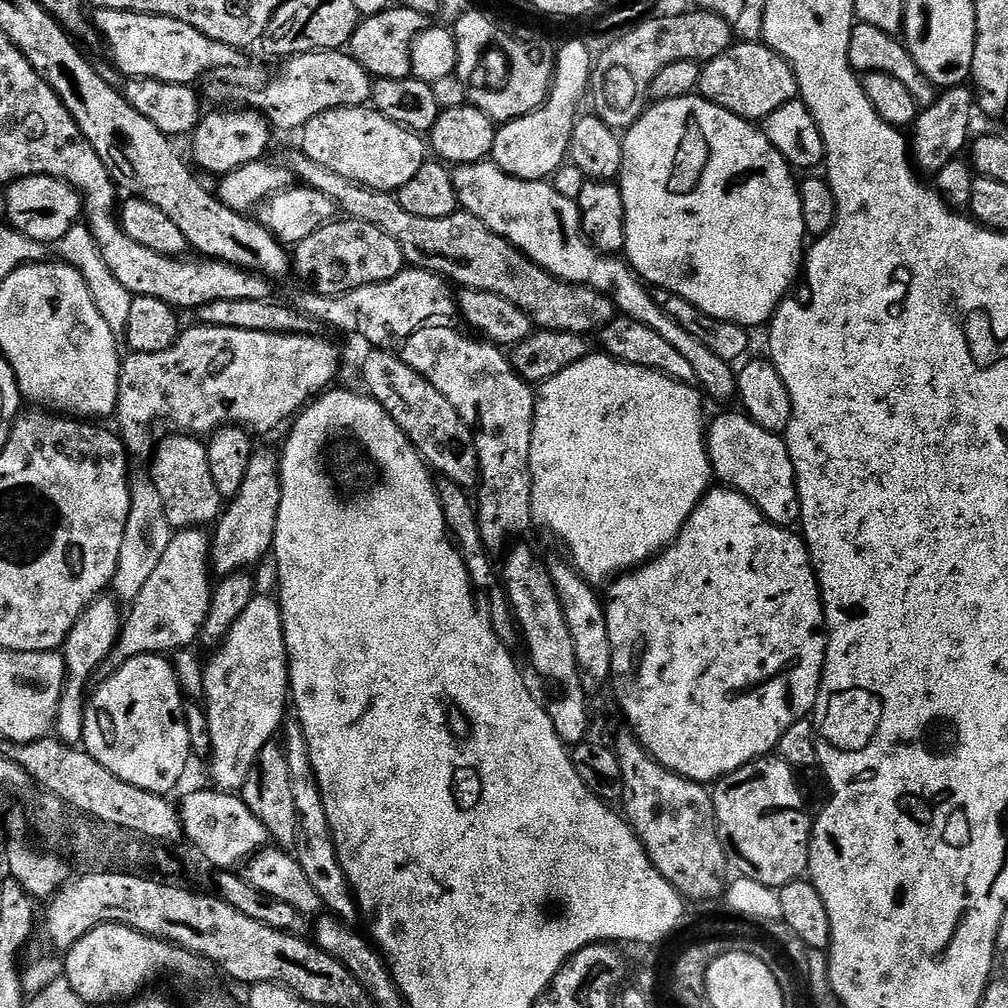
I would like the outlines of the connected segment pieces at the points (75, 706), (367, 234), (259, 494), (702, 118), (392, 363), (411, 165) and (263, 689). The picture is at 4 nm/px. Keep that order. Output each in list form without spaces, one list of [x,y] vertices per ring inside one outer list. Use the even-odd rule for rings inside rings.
[[[97,597],[88,605],[78,622],[71,628],[71,632],[62,646],[67,674],[64,679],[62,698],[59,702],[59,712],[56,715],[55,731],[59,739],[73,746],[79,745],[83,741],[88,680],[97,666],[111,657],[112,649],[115,648],[122,627],[122,614],[118,612],[120,608],[117,601],[113,597],[106,597]]]
[[[337,218],[332,223],[314,230],[310,238],[302,238],[302,242],[294,248],[294,272],[297,272],[308,286],[319,292],[321,296],[340,296],[355,288],[386,282],[397,276],[399,272],[405,271],[405,268],[404,255],[398,242],[394,242],[390,234],[382,234],[378,226],[370,226],[361,220]]]
[[[257,447],[250,458],[242,490],[227,501],[210,536],[210,568],[217,577],[251,569],[276,543],[276,523],[280,505],[280,456],[272,448]]]
[[[699,94],[670,98],[645,107],[635,124],[623,133],[624,165],[620,168],[618,187],[624,207],[624,251],[627,263],[645,285],[656,290],[672,292],[690,302],[698,310],[710,314],[710,318],[739,324],[742,328],[755,330],[759,324],[767,325],[776,315],[777,308],[784,303],[796,271],[802,268],[802,253],[805,251],[806,233],[797,181],[792,181],[793,169],[783,160],[763,131],[753,121],[744,120],[733,112],[727,112],[716,104],[711,104]]]
[[[372,350],[364,360],[364,384],[367,395],[376,400],[396,425],[408,435],[425,464],[433,473],[445,480],[452,480],[459,488],[472,490],[480,482],[480,463],[478,450],[472,437],[472,429],[460,417],[458,410],[418,370],[406,366],[395,351]]]
[[[368,106],[335,108],[318,114],[304,125],[302,135],[302,150],[314,158],[318,166],[326,166],[326,170],[342,174],[342,178],[350,178],[355,184],[376,188],[379,192],[395,193],[426,163],[426,144],[417,133],[390,122]]]
[[[258,594],[242,610],[242,618],[230,626],[230,634],[207,657],[204,666],[204,700],[209,722],[210,742],[212,743],[213,785],[224,790],[243,789],[250,770],[256,765],[258,754],[268,744],[273,743],[276,731],[284,720],[284,704],[290,700],[288,683],[288,651],[284,641],[284,623],[279,603],[264,594]]]

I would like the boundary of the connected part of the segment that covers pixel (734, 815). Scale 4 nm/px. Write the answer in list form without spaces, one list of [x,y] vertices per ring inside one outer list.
[[[761,758],[751,760],[728,776],[721,776],[711,789],[712,805],[716,811],[716,833],[720,835],[729,865],[735,871],[737,868],[743,879],[760,884],[765,890],[785,888],[790,882],[801,879],[808,870],[808,847],[812,841],[814,820],[804,809],[796,776],[797,773],[785,760]]]

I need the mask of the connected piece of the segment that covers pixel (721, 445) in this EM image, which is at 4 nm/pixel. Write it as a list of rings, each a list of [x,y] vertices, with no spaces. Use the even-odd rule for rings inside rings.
[[[743,411],[724,412],[716,421],[709,423],[706,428],[706,443],[708,445],[708,463],[712,466],[712,476],[721,485],[732,488],[746,497],[756,509],[772,524],[792,526],[800,518],[800,499],[796,489],[796,475],[790,462],[788,445],[775,432],[767,432],[744,415]]]

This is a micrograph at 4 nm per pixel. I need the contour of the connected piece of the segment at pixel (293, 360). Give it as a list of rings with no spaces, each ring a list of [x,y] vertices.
[[[197,326],[189,330],[181,331],[176,340],[166,350],[158,350],[157,352],[132,352],[123,357],[120,366],[120,393],[118,394],[118,402],[116,403],[115,419],[120,419],[119,435],[122,437],[125,448],[133,457],[147,457],[153,451],[154,439],[152,440],[152,427],[159,420],[165,420],[168,424],[173,424],[173,429],[179,430],[184,434],[211,434],[218,428],[225,426],[239,426],[256,432],[272,432],[284,419],[295,417],[313,398],[319,397],[321,393],[329,387],[328,384],[336,376],[336,371],[340,368],[340,352],[321,336],[302,336],[298,333],[262,333],[254,330],[232,329]]]

